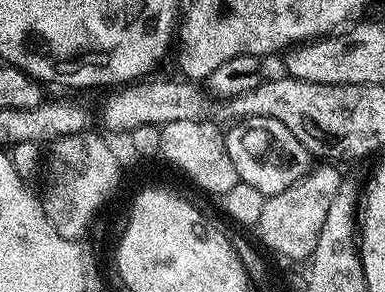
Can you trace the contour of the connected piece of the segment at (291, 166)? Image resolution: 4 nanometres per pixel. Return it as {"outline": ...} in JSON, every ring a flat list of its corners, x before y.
{"outline":[[249,117,230,125,231,128,226,128,225,138,233,169,237,169,239,174,239,182,253,185,253,189,265,197,281,193,281,189,289,189,289,185,312,170,313,157,305,145,301,145,301,141,297,141,297,137,281,125,281,121,273,121,269,117]]}

